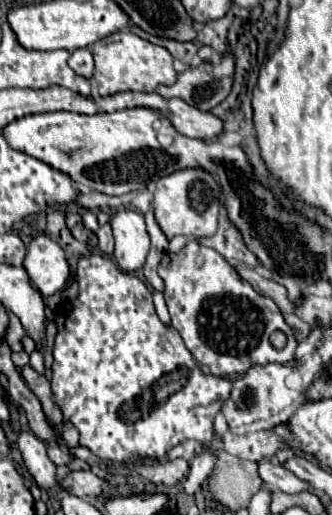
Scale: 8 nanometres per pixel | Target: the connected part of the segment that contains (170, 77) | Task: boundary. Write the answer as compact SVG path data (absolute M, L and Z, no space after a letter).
M118 30L92 46L92 56L96 62L94 80L98 84L100 96L110 96L118 92L154 92L156 86L172 86L176 82L176 70L172 66L172 56L166 48L154 46L148 40L138 38L128 30Z

